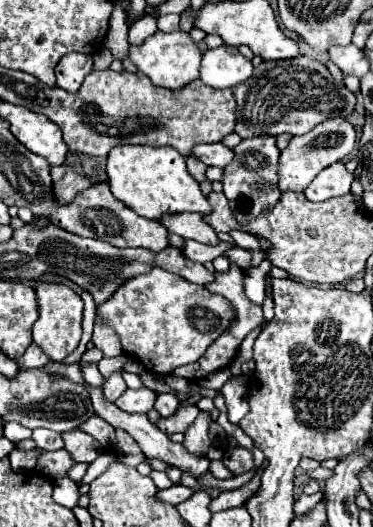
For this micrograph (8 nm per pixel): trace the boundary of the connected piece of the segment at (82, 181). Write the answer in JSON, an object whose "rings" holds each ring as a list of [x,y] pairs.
{"rings":[[[53,166],[51,176],[53,176],[55,196],[57,196],[57,200],[61,204],[71,202],[75,198],[75,194],[79,194],[81,190],[85,190],[85,188],[89,188],[93,184],[89,176],[79,174],[71,166]]]}

